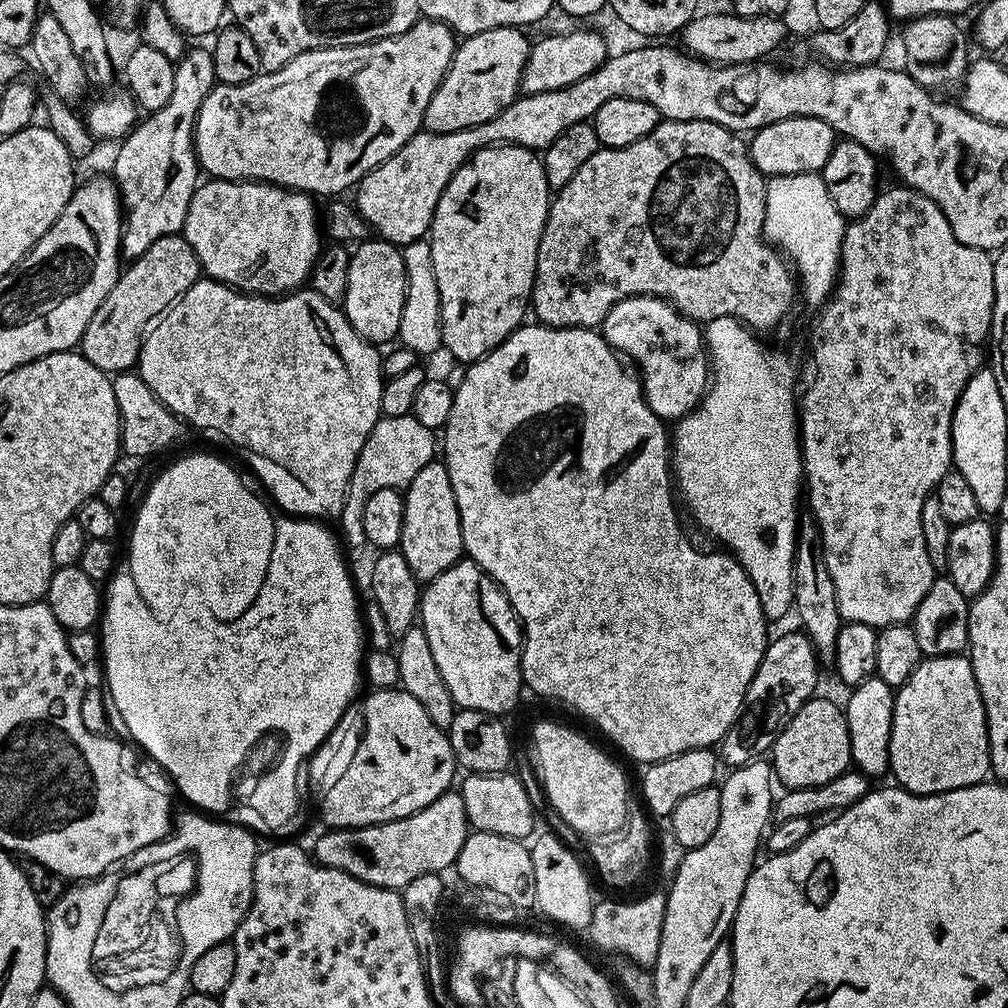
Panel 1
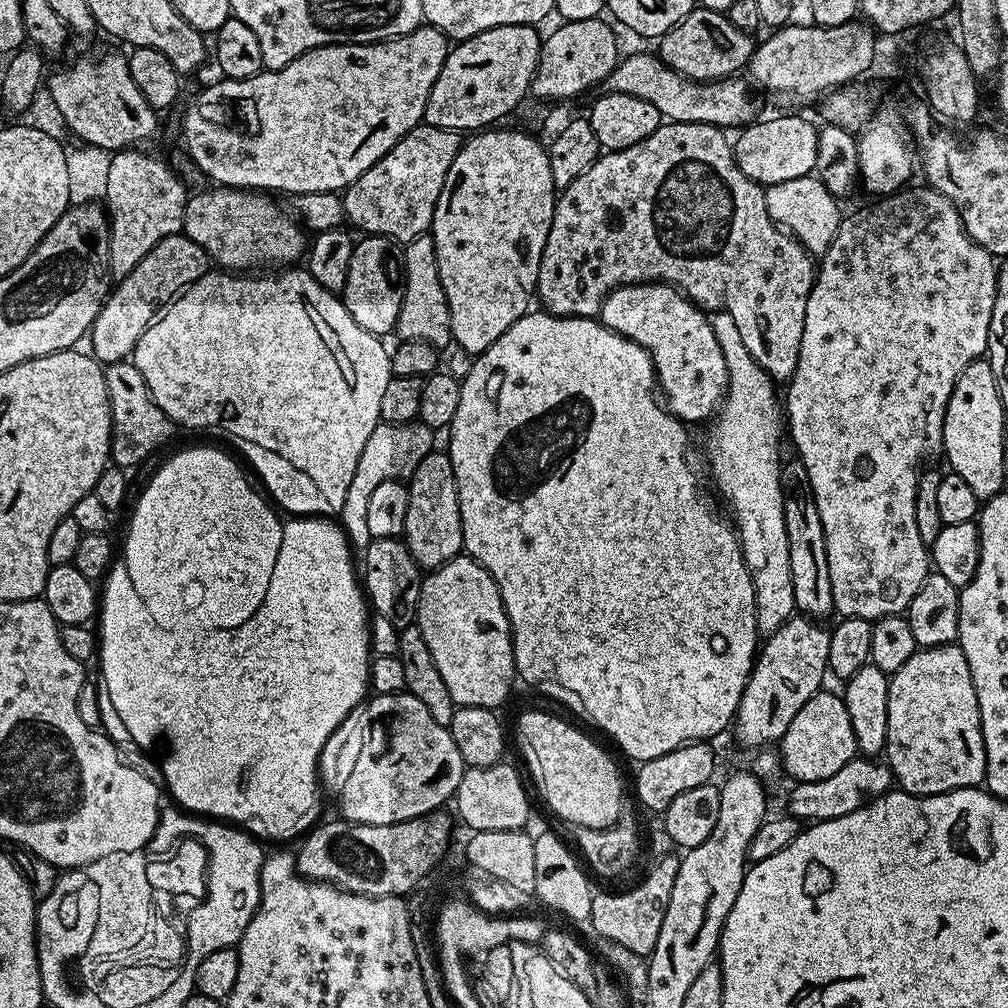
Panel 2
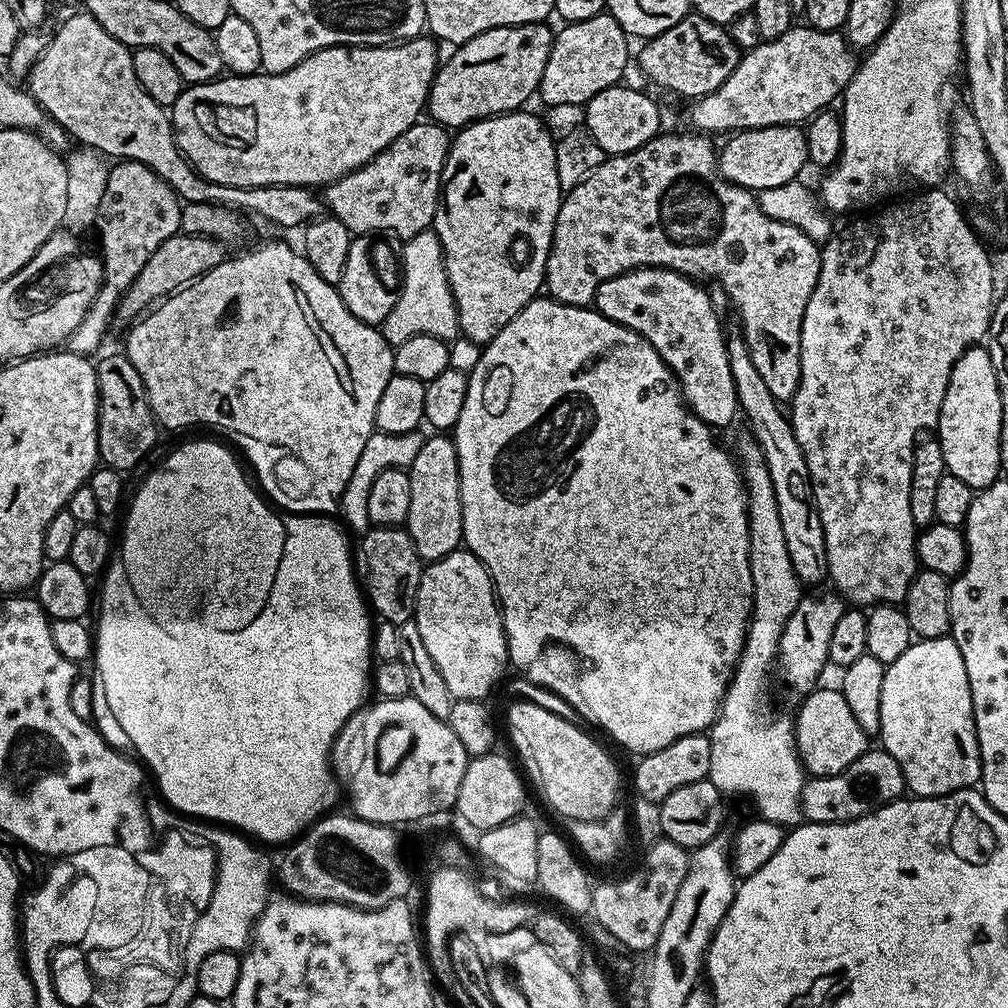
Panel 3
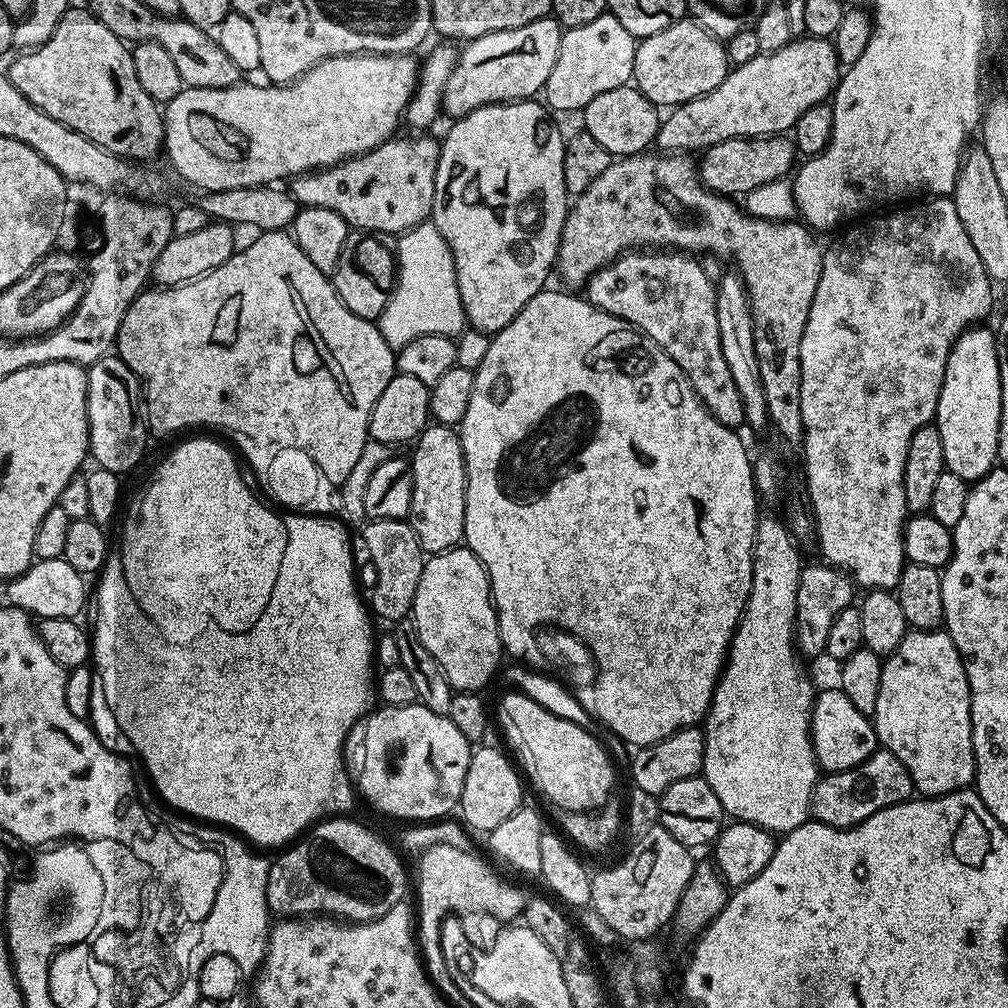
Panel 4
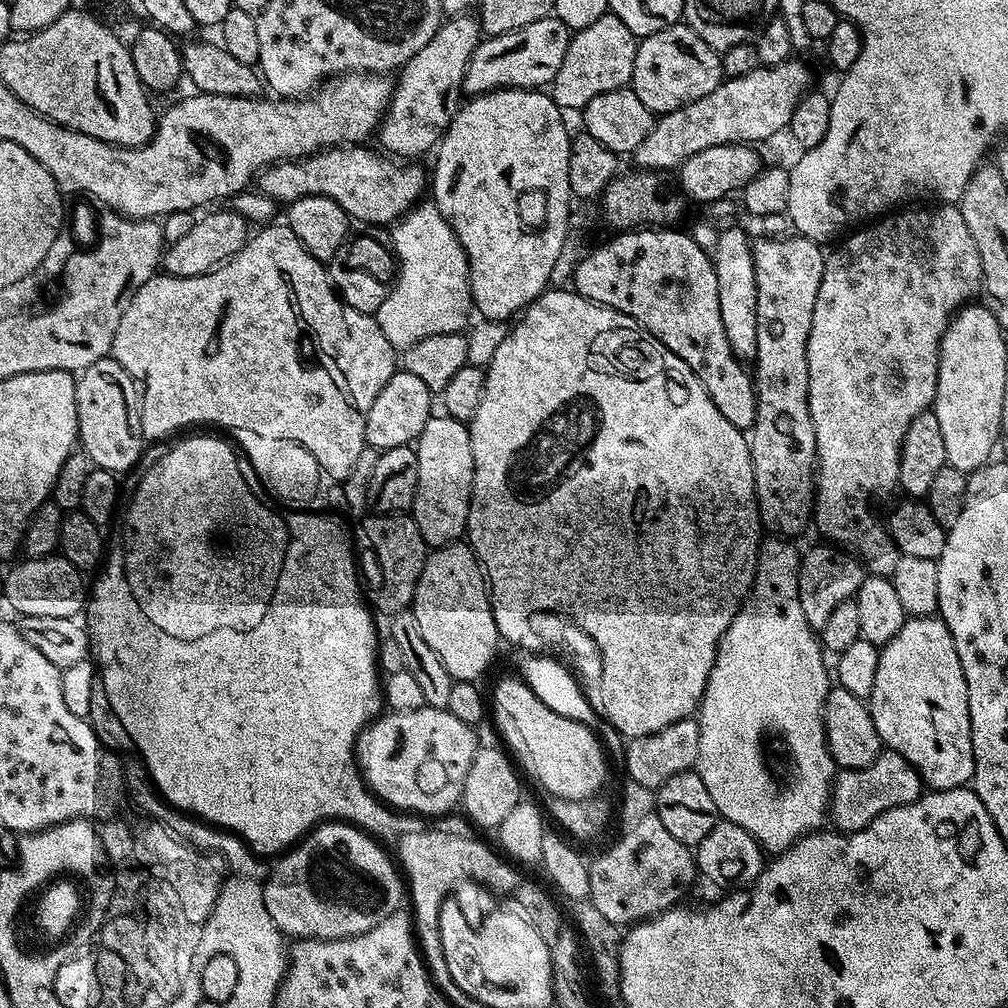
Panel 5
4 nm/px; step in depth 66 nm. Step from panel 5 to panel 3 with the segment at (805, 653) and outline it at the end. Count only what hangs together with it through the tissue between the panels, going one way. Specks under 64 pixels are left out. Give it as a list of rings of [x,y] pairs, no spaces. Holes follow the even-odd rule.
[[[748,438],[738,451],[738,460],[742,465],[744,487],[748,489],[748,541],[750,542],[750,570],[754,582],[752,595],[752,619],[748,622],[748,633],[744,639],[744,649],[736,663],[736,671],[732,673],[732,681],[728,684],[728,693],[720,704],[720,714],[710,729],[712,745],[710,746],[710,770],[708,779],[718,786],[725,797],[745,796],[752,800],[759,815],[770,822],[778,822],[785,826],[801,823],[802,813],[800,799],[802,786],[806,779],[804,765],[796,749],[796,733],[791,719],[780,720],[770,706],[772,696],[768,693],[768,679],[773,679],[774,665],[778,642],[782,638],[782,630],[786,630],[786,622],[790,622],[790,614],[798,606],[802,595],[800,579],[794,574],[794,566],[790,562],[790,553],[786,551],[786,538],[782,534],[782,522],[778,518],[778,502],[774,498],[774,486],[770,482],[768,467],[756,441]]]

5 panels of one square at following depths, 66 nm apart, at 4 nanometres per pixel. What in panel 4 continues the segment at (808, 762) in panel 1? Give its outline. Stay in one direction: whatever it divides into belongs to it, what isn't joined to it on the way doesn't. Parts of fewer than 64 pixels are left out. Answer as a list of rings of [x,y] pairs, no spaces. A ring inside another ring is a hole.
[[[832,686],[825,692],[817,691],[815,693],[812,702],[812,745],[814,746],[816,763],[825,773],[850,770],[861,764],[866,758],[870,758],[870,754],[876,752],[878,747],[876,726],[869,717],[862,714],[862,710],[858,710],[858,706],[854,706],[854,702],[850,702],[850,698],[846,698],[846,694],[841,692],[839,687]]]

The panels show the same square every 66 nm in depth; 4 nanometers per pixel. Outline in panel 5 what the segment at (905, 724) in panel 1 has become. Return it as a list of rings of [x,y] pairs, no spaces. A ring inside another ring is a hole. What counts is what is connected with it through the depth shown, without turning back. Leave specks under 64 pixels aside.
[[[936,616],[905,619],[902,630],[898,630],[898,634],[894,634],[894,638],[880,648],[870,711],[881,745],[889,752],[902,754],[902,758],[906,758],[906,762],[918,770],[929,789],[945,792],[951,788],[965,787],[971,781],[976,767],[966,678],[962,674],[962,662],[958,662],[958,650],[954,650],[954,638],[943,620]]]

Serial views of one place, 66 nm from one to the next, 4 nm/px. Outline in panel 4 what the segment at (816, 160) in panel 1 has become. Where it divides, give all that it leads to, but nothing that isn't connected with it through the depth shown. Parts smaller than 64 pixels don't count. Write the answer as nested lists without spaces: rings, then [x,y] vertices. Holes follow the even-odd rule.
[[[783,135],[743,136],[733,140],[723,140],[703,149],[698,167],[700,180],[712,192],[729,198],[744,198],[750,190],[758,190],[758,186],[766,186],[766,182],[785,179],[793,171],[797,160],[798,153],[793,141]]]

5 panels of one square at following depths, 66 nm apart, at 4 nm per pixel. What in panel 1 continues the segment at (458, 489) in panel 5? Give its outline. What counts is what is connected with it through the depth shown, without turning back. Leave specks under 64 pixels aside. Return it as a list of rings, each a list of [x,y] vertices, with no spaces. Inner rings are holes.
[[[435,458],[422,467],[404,492],[402,538],[398,550],[406,558],[406,563],[410,565],[410,570],[417,580],[421,582],[438,578],[438,574],[450,570],[450,566],[459,564],[465,555],[454,486],[450,486],[447,466],[439,459]]]

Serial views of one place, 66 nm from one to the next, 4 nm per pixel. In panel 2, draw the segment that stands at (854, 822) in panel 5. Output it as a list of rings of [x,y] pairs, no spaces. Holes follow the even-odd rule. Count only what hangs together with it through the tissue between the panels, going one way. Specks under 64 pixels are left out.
[[[857,758],[846,762],[846,766],[842,766],[838,774],[830,774],[830,778],[822,778],[818,782],[796,782],[791,786],[787,815],[801,822],[819,822],[842,818],[867,804],[873,804],[880,796],[893,791],[894,777],[887,763],[876,758]]]

